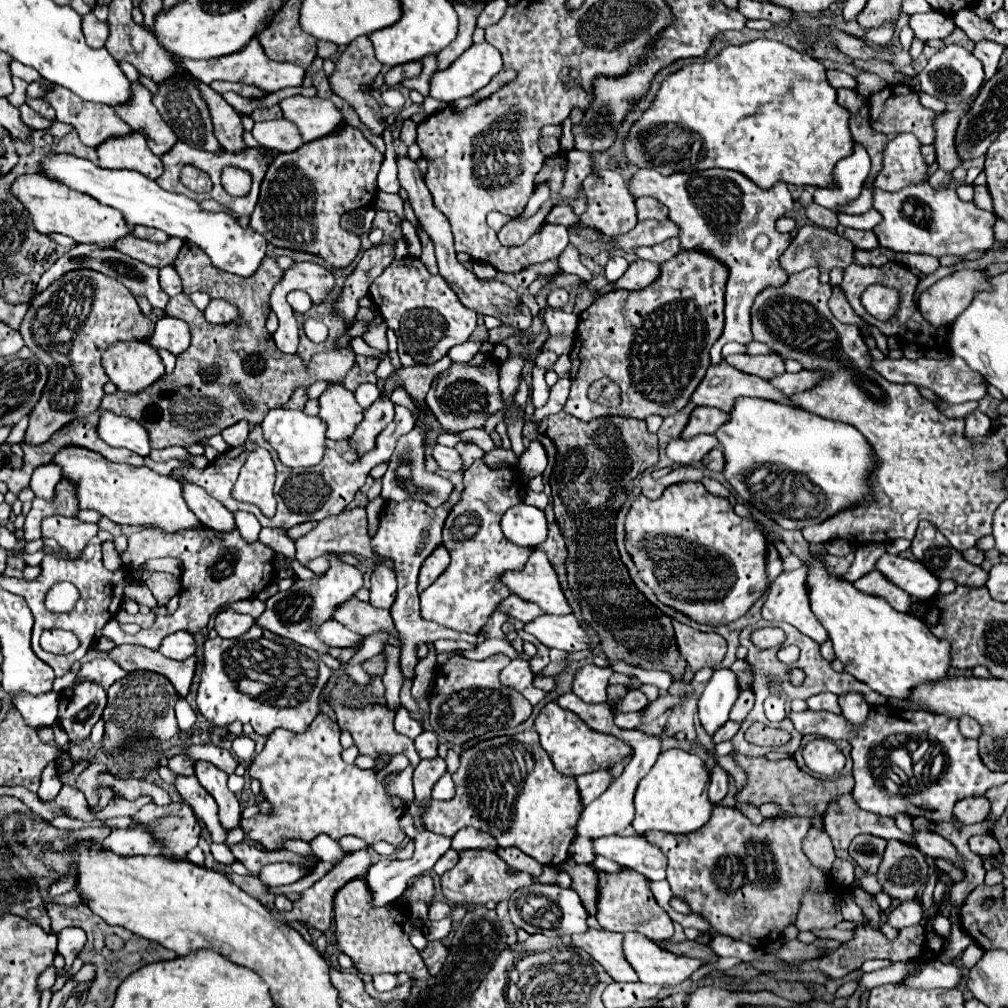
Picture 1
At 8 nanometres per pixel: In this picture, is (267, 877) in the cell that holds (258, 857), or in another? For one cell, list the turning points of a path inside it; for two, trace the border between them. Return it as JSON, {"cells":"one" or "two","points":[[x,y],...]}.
{"cells":"two","points":[[260,873],[261,869],[265,865],[280,862],[302,865],[303,867],[308,867],[311,870]]}

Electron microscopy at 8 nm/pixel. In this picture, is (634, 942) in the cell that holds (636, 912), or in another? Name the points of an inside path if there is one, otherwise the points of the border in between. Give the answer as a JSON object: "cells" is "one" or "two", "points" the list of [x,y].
{"cells":"two","points":[[624,934],[628,932],[637,932],[641,933],[641,935],[644,935],[646,938],[652,939],[654,941]]}

